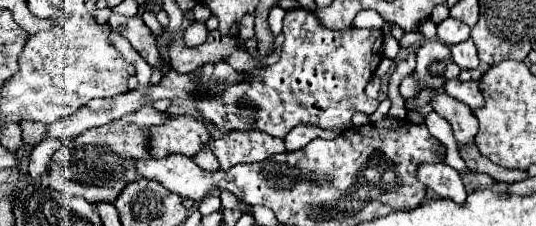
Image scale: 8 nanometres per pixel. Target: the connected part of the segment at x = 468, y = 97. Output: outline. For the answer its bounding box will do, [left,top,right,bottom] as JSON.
[444,78,484,110]

